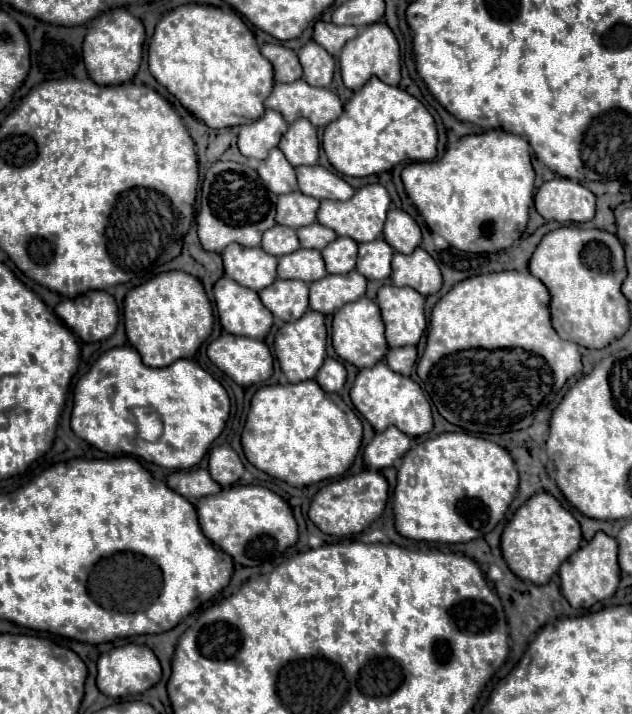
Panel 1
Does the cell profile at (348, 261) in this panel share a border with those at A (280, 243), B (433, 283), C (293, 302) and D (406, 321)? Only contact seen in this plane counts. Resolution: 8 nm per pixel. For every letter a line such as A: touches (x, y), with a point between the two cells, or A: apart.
A: apart
B: apart
C: apart
D: apart

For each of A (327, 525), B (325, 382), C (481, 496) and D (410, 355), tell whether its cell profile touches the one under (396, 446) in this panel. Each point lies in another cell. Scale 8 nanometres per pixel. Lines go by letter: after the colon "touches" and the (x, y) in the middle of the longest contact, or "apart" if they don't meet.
A: touches (373, 468)
B: apart
C: touches (405, 453)
D: apart

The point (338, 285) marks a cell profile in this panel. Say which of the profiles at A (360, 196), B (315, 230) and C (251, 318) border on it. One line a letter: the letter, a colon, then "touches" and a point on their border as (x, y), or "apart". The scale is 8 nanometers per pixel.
A: apart
B: apart
C: apart

